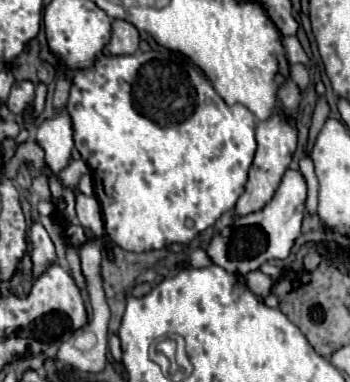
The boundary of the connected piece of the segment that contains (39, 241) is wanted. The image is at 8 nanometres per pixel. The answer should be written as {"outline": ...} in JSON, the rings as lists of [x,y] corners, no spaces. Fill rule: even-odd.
{"outline":[[[33,222],[29,238],[31,238],[33,278],[39,278],[55,262],[55,248],[53,248],[53,242],[47,236],[45,228],[41,226],[41,222]]]}

